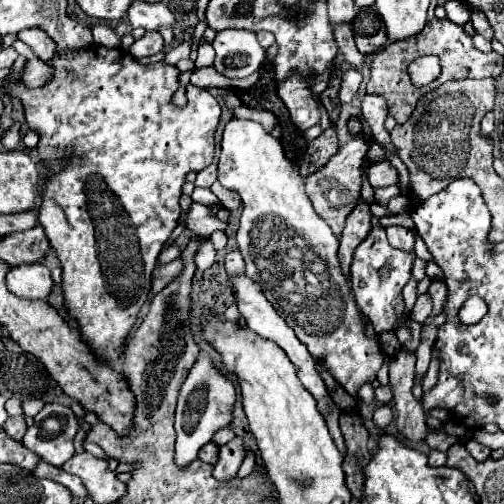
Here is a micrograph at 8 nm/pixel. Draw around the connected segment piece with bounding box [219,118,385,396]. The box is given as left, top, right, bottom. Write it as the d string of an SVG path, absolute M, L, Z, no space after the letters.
M233 118L223 130L221 156L219 156L219 182L241 196L243 214L237 230L237 244L245 258L245 274L255 280L263 296L271 302L279 316L295 330L297 338L317 358L319 370L329 372L347 394L357 396L357 390L377 378L377 370L383 366L383 352L377 340L367 336L367 324L361 310L355 304L351 286L341 272L337 246L339 238L319 218L305 194L305 178L299 174L297 160L291 160L283 144L273 138L259 122Z

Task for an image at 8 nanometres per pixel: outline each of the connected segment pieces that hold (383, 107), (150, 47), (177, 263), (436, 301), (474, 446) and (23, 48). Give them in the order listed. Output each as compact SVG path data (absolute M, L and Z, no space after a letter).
M367 94L363 98L363 118L367 120L367 124L371 126L371 134L373 138L383 146L387 148L391 154L397 154L395 150L395 144L391 142L389 138L389 132L383 128L383 122L387 118L387 104L383 102L383 98L379 98L379 94Z
M147 32L141 40L135 40L133 46L129 48L129 52L135 56L135 58L141 58L141 56L151 56L151 54L157 54L163 50L163 38L159 32Z
M177 258L177 260L173 260L173 262L165 264L165 266L155 268L153 280L151 280L151 292L163 290L175 276L181 274L181 270L183 270L183 260L181 258Z
M435 278L435 280L431 282L431 286L429 286L427 292L429 292L431 300L433 300L433 312L431 312L431 314L441 314L441 310L443 310L441 304L445 302L445 300L443 300L443 298L445 298L445 284Z
M469 440L465 446L467 446L467 452L469 452L477 462L483 462L483 460L487 460L487 458L491 456L491 450L489 450L487 446L475 442L475 440Z
M16 39L12 46L27 61L25 70L21 74L21 80L19 80L23 86L27 86L27 88L41 88L41 86L45 86L53 78L53 72L55 72L53 66L41 62L24 42Z

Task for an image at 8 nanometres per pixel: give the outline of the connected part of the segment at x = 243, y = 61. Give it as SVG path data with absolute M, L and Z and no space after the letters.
M221 30L213 40L215 68L227 78L247 78L265 60L265 48L251 30Z

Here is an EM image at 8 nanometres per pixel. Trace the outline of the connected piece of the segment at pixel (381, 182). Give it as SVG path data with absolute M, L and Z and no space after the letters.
M377 162L367 166L367 178L373 188L387 188L399 184L399 174L389 162Z

